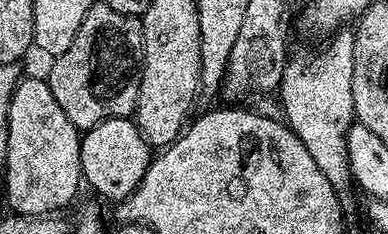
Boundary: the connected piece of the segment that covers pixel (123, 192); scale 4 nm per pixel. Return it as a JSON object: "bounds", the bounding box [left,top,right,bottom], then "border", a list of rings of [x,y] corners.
{"bounds":[80,116,154,202],"border":[[[115,116],[87,129],[80,137],[80,175],[100,196],[111,202],[126,200],[142,182],[154,159],[153,149],[141,134],[135,119]]]}

